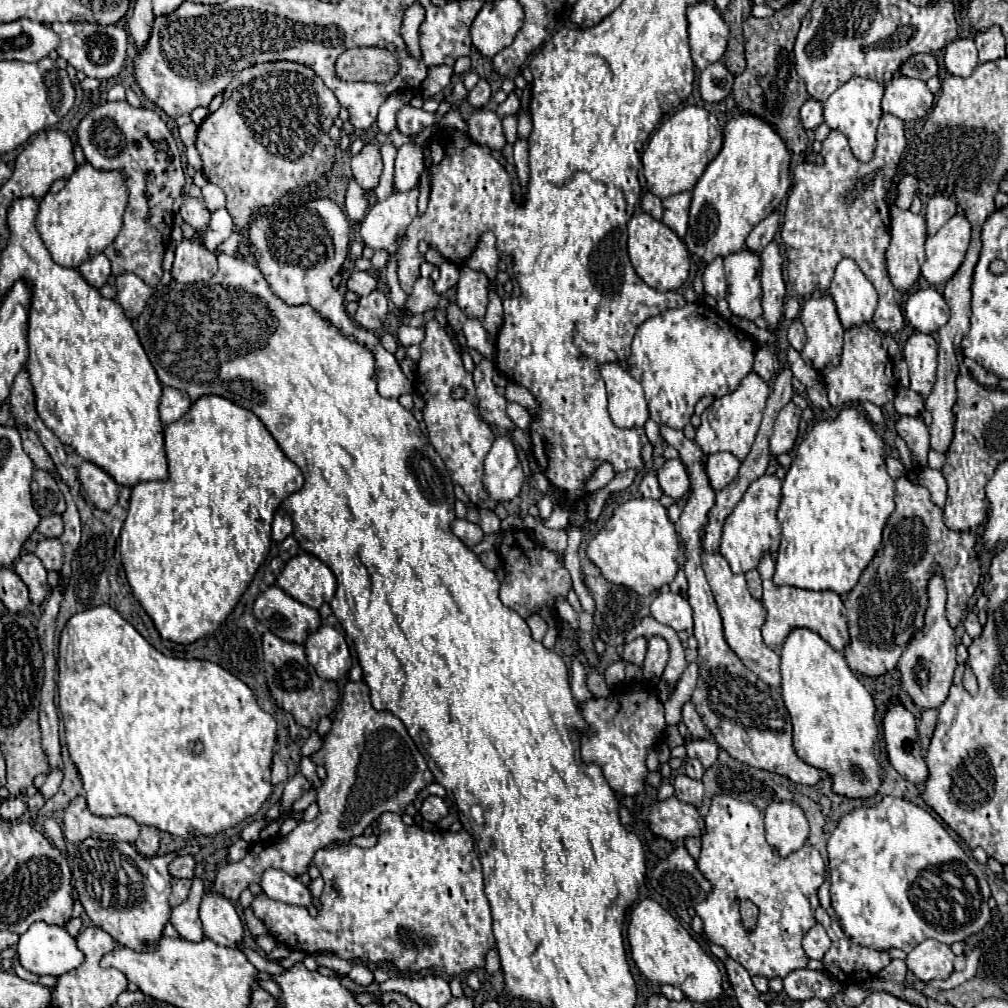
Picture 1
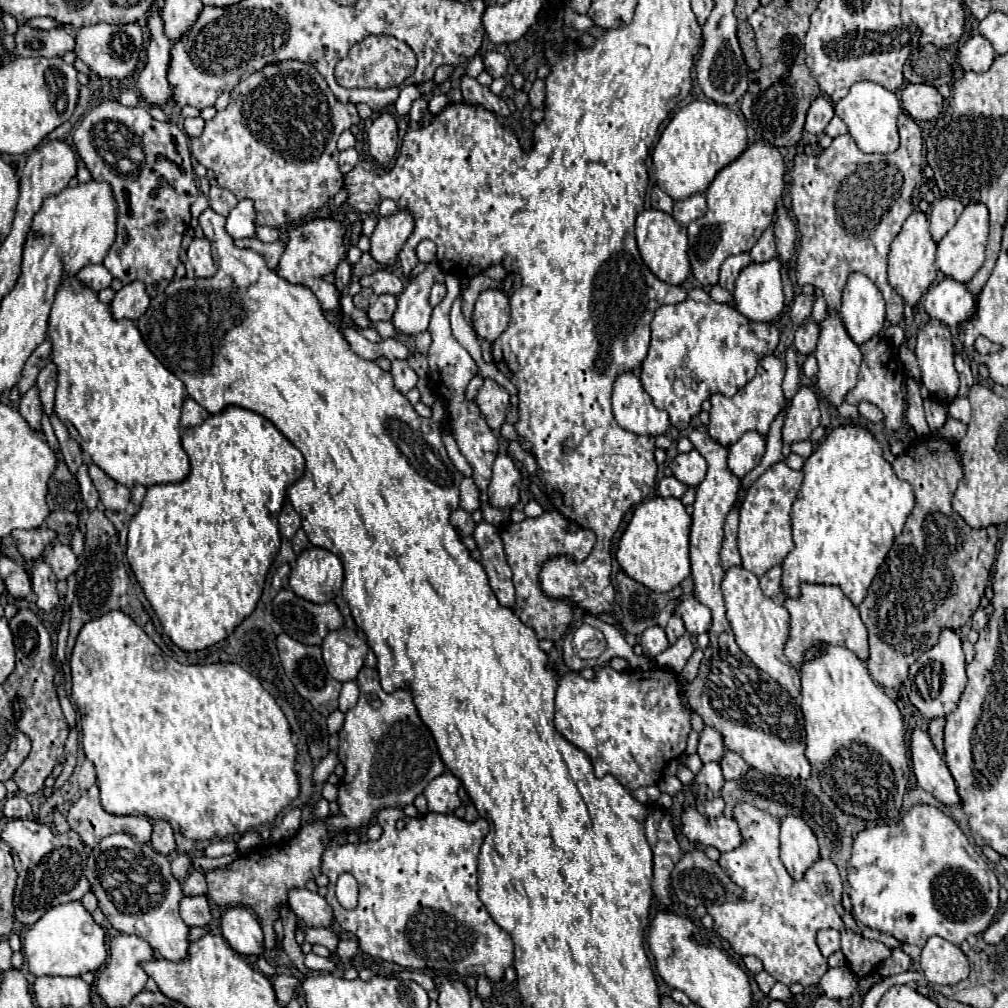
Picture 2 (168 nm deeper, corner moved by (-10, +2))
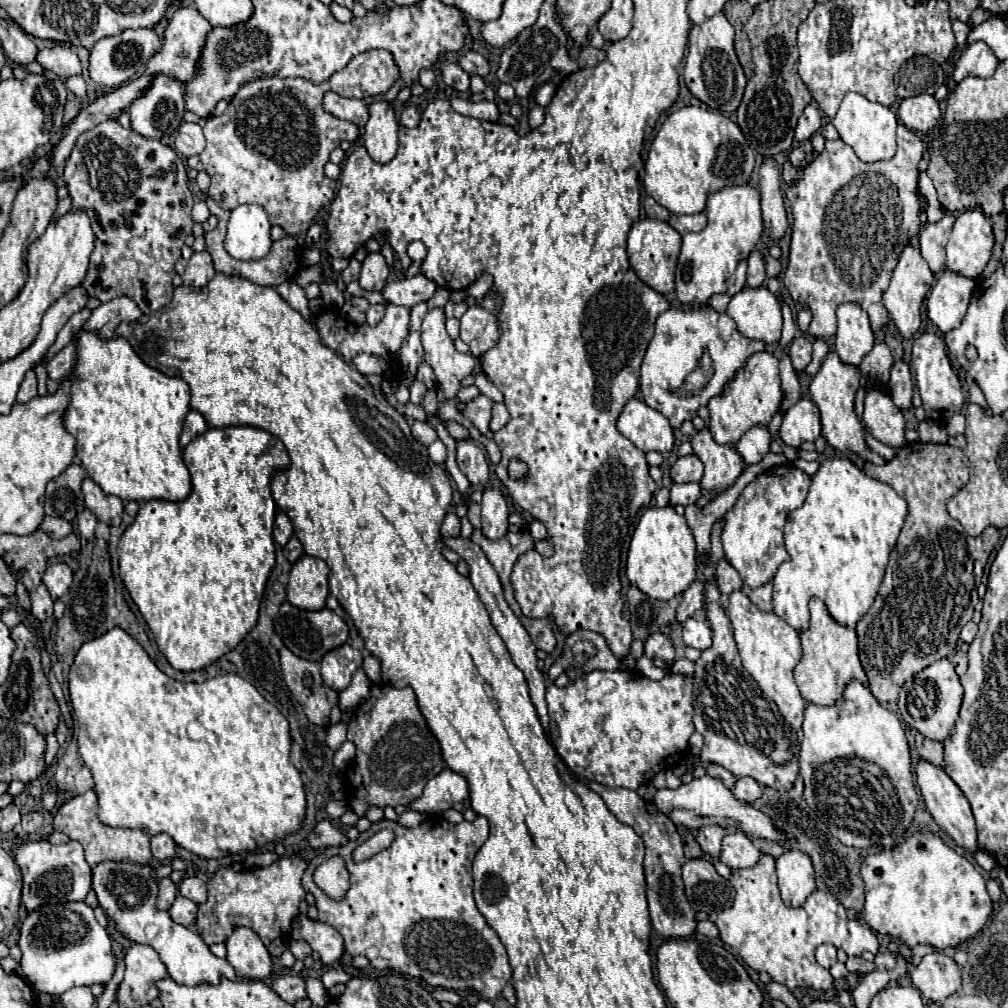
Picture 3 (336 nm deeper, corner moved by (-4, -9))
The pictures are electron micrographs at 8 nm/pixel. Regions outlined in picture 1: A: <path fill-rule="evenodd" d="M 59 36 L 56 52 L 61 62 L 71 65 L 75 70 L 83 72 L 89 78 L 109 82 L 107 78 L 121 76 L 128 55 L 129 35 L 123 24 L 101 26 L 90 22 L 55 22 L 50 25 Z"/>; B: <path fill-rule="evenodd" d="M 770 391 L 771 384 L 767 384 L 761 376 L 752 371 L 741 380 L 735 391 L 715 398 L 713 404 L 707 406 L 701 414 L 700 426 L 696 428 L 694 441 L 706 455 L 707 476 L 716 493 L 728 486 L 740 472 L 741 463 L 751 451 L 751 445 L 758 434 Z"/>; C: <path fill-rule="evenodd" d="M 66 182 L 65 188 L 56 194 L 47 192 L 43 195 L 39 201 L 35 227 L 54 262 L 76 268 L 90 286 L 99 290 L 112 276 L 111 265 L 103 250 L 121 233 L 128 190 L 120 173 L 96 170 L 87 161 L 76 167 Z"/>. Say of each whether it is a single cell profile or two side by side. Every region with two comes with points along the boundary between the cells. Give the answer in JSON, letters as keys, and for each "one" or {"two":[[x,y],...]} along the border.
{"A":"one","B":{"two":[[706,455],[716,451],[731,451],[741,461]]},"C":{"two":[[102,253],[83,261],[76,269]]}}

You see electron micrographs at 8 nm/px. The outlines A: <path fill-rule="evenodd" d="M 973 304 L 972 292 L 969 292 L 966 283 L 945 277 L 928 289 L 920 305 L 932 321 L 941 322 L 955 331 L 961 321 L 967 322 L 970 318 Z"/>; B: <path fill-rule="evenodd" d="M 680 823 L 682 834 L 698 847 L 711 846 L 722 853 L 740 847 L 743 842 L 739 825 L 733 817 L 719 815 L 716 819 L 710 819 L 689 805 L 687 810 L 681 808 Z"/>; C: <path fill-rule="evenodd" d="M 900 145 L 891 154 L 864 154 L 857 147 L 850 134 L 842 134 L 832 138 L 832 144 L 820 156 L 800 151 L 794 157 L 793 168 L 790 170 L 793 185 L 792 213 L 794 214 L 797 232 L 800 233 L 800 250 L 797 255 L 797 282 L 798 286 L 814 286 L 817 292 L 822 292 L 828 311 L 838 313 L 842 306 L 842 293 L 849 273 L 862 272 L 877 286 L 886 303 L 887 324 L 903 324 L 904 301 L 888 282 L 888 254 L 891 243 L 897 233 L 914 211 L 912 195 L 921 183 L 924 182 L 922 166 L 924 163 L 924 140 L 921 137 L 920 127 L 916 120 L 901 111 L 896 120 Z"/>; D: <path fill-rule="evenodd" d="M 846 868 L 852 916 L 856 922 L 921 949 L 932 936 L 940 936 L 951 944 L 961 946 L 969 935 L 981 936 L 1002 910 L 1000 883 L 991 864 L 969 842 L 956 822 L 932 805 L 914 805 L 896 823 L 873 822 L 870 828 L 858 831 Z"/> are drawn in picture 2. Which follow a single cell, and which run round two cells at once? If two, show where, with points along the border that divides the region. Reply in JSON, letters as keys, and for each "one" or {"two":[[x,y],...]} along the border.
{"A":"one","B":"one","C":"one","D":"one"}

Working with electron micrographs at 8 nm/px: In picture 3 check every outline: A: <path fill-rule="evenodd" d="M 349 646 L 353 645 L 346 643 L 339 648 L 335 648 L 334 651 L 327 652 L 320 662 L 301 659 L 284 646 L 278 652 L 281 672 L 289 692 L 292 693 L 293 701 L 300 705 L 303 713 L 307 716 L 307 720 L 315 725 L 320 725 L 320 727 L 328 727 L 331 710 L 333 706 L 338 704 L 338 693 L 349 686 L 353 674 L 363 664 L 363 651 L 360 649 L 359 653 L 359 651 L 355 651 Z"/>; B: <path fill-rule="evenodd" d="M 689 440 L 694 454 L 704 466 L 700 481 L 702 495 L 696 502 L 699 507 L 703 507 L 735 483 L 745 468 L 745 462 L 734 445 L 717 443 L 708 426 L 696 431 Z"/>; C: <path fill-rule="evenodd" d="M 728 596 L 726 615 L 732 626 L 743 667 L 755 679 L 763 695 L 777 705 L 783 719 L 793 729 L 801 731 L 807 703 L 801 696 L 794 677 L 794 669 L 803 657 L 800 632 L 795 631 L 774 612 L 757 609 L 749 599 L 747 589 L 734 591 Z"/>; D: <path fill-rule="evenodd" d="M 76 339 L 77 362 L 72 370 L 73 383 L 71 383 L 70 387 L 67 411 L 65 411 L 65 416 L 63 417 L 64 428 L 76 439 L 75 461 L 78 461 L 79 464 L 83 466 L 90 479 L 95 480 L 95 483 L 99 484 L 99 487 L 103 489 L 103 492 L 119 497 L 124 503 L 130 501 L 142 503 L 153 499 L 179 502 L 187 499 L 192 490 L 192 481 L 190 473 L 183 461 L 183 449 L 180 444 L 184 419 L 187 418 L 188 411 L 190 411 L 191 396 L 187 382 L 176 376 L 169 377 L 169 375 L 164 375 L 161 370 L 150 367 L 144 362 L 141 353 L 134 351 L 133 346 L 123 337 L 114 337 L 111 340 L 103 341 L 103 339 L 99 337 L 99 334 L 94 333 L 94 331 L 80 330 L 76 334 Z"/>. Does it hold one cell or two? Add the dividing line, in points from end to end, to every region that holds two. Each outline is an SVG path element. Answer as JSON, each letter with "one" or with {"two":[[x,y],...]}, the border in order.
{"A":{"two":[[320,662],[319,672],[323,683],[337,693]]},"B":"one","C":"one","D":"one"}

